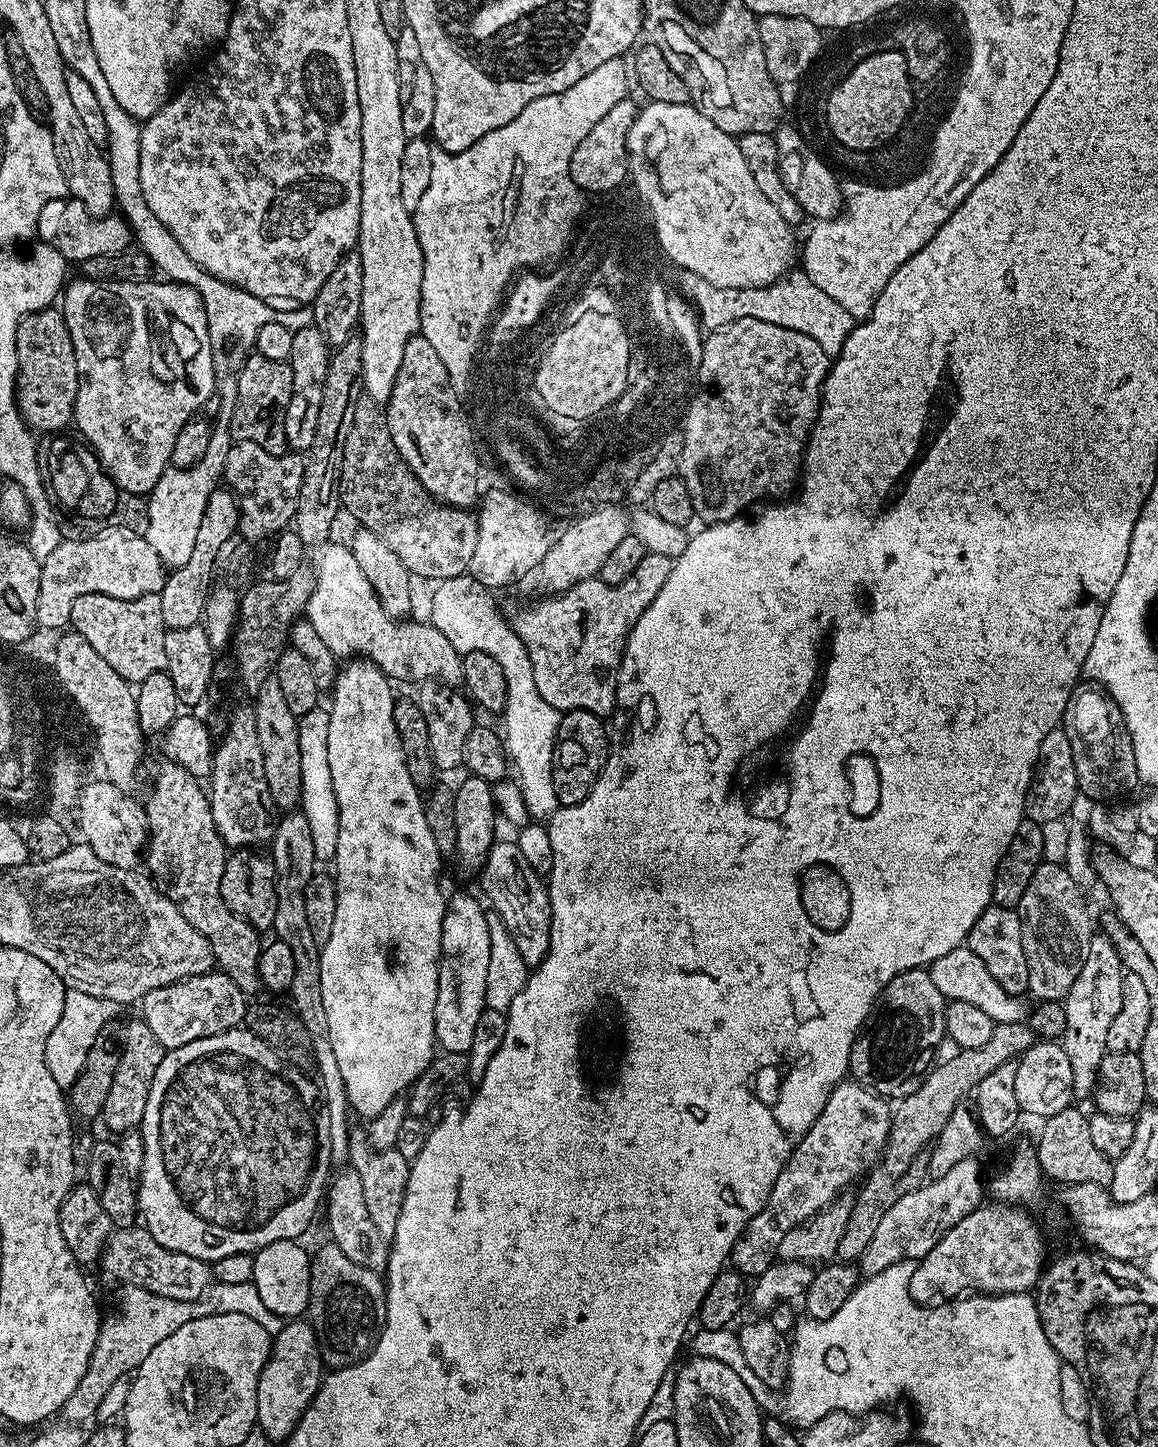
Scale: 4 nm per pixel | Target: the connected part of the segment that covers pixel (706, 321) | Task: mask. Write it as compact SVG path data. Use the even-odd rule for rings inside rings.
M793 270L785 279L767 284L765 288L719 288L703 282L697 285L694 307L701 325L708 330L721 328L725 322L738 318L762 318L762 322L774 322L774 326L786 326L810 334L830 358L835 358L842 346L846 346L846 338L850 338L854 327L852 315L838 306L830 294L818 290L802 270Z

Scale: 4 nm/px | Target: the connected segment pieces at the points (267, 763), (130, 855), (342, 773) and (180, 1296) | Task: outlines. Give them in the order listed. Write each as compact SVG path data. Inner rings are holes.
M275 678L265 680L255 696L254 711L258 726L258 742L262 742L266 786L270 786L270 794L277 809L295 809L300 804L300 789L306 780L306 772L304 776L306 762L300 757L298 750L298 718L290 714L290 709L282 699L282 690L278 690L278 682Z
M99 778L81 787L78 802L78 824L83 841L98 858L120 869L136 868L147 847L149 820L145 805L128 796L125 789Z
M352 658L336 673L336 683L330 693L330 730L326 738L326 771L328 780L334 782L334 798L338 806L338 846L334 861L334 879L338 890L338 907L334 909L334 926L330 938L320 950L320 969L322 970L322 1006L327 1014L329 1040L337 1058L338 1068L345 1079L345 1092L348 1105L353 1113L363 1118L382 1114L390 1102L398 1095L407 1093L412 1085L431 1063L437 1051L434 1028L434 1006L438 997L438 972L440 943L442 942L442 922L446 907L446 893L440 889L440 863L442 857L434 844L434 837L426 824L425 801L421 789L410 782L410 770L406 770L406 758L402 754L402 742L398 742L398 730L394 730L394 706L397 697L392 696L393 681L384 671L363 658Z
M116 1228L106 1242L104 1255L98 1261L108 1276L121 1280L121 1285L150 1290L162 1298L174 1298L182 1302L198 1300L207 1293L213 1283L212 1269L205 1261L178 1250L166 1250L148 1233L147 1228Z

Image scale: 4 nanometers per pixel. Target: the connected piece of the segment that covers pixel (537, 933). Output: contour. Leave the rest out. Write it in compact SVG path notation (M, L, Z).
M497 839L483 868L478 873L480 888L488 895L491 911L502 918L510 938L514 938L514 946L518 946L518 954L522 954L522 962L530 966L541 964L546 958L550 946L550 930L552 929L552 907L548 897L547 883L526 862L522 850L511 839Z

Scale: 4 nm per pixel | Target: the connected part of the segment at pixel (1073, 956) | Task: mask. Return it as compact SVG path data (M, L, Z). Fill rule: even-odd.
M1040 863L1034 878L1030 878L1030 886L1026 886L1026 894L1022 894L1018 911L1026 966L1030 970L1028 992L1036 995L1037 1001L1063 1001L1070 986L1074 986L1074 978L1078 978L1078 970L1082 970L1088 943L1094 935L1084 896L1063 864L1045 863Z

